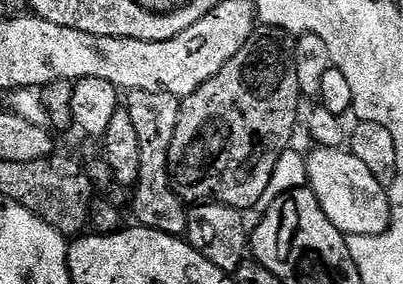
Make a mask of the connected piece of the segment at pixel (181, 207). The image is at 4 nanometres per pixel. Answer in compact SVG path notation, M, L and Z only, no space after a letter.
M131 90L126 97L126 108L130 119L134 123L134 131L138 131L138 151L140 152L140 163L136 166L134 184L136 190L131 190L130 205L132 201L132 213L136 216L135 224L145 229L162 231L171 237L184 237L188 232L188 209L185 202L172 188L172 179L168 175L168 156L170 155L170 143L174 139L174 131L178 127L180 118L181 98L169 93L159 93L158 91L138 91Z

